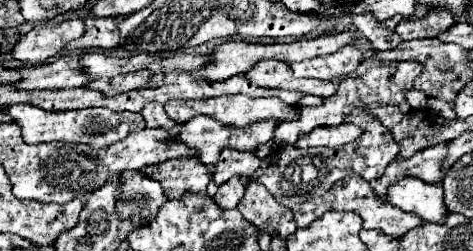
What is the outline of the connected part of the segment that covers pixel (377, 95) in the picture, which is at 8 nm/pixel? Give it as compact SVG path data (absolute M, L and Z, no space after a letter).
M392 61L388 65L374 65L360 77L348 77L348 79L338 83L338 91L332 97L324 99L322 107L300 107L300 115L298 115L296 121L280 123L276 127L276 133L274 133L274 143L276 145L294 145L300 139L300 135L308 135L314 127L340 125L340 123L344 123L344 117L352 109L366 107L366 105L372 105L372 103L396 105L404 113L410 113L412 109L410 109L410 105L404 97L404 91L412 89L412 83L422 73L422 69L424 69L424 65L420 65L418 61Z

